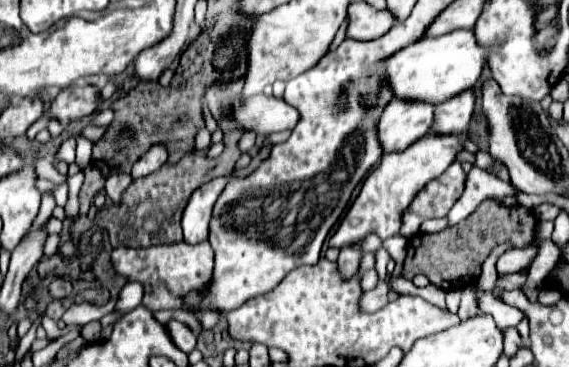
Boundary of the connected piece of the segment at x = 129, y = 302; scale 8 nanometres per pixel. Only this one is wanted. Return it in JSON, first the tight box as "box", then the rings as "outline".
{"box":[115,283,143,315],"outline":[[[127,283],[119,293],[115,311],[121,313],[121,315],[129,313],[131,309],[141,305],[141,297],[143,297],[143,285],[141,283]]]}

